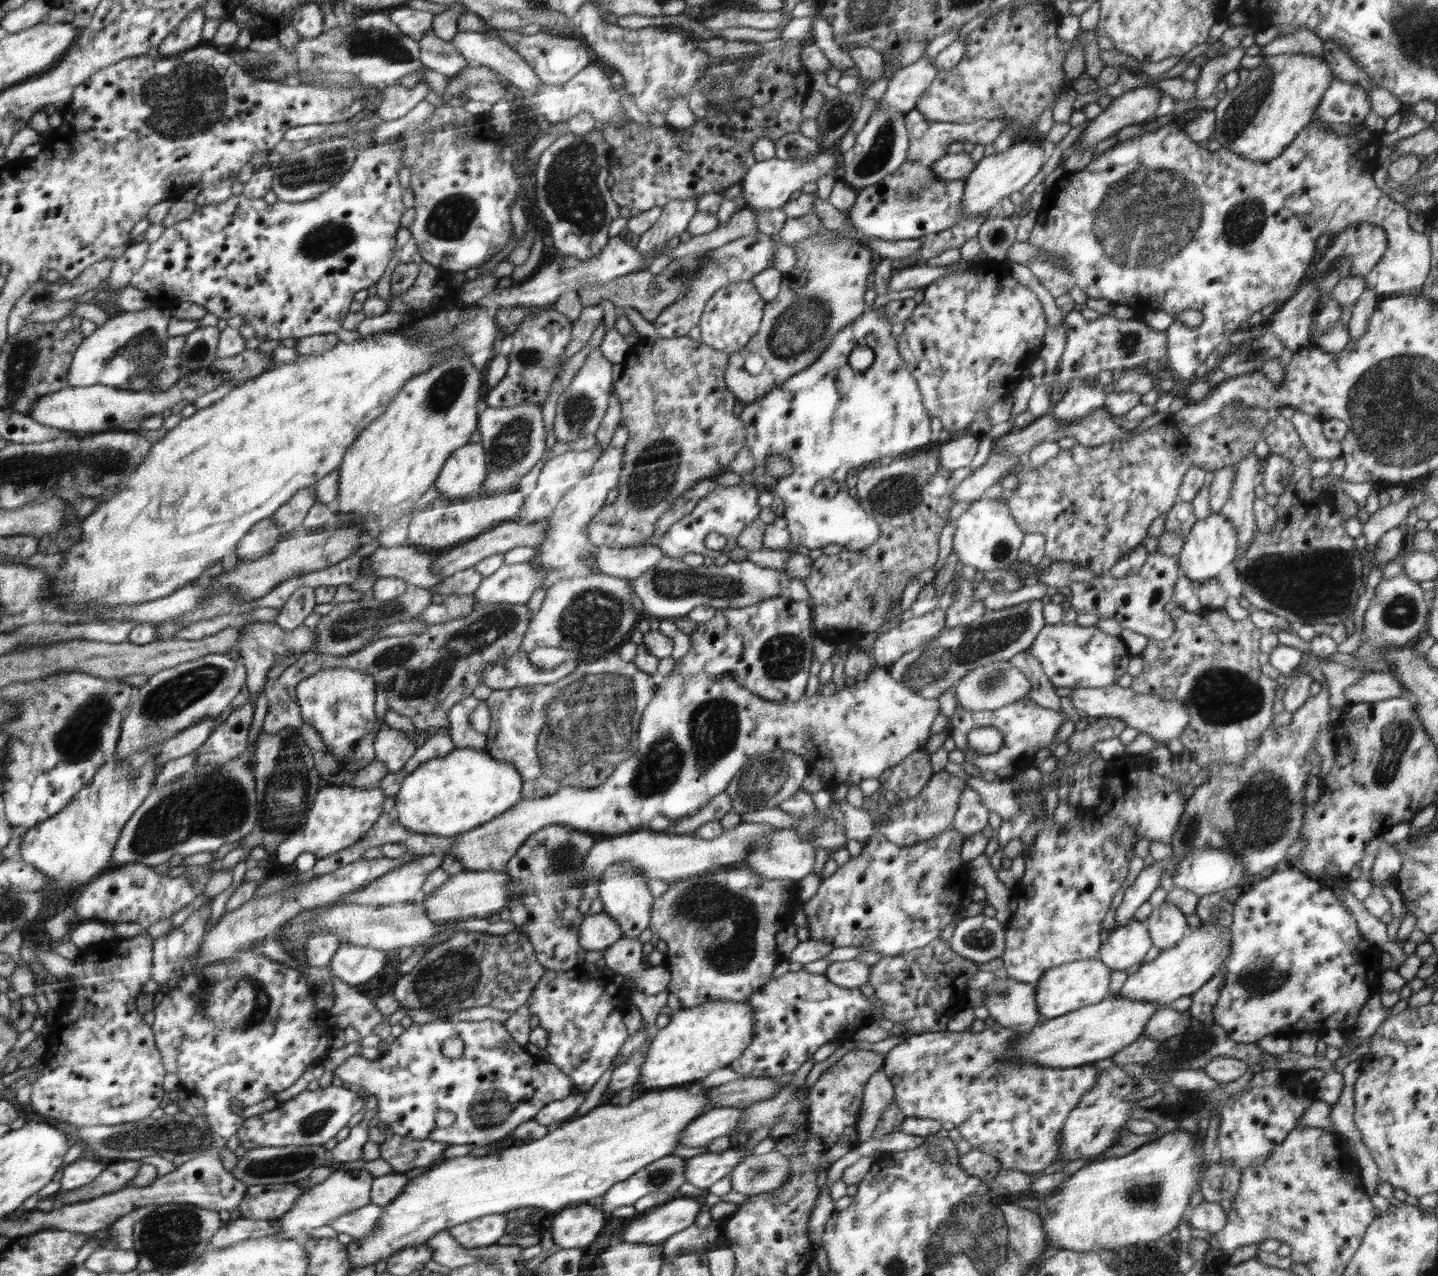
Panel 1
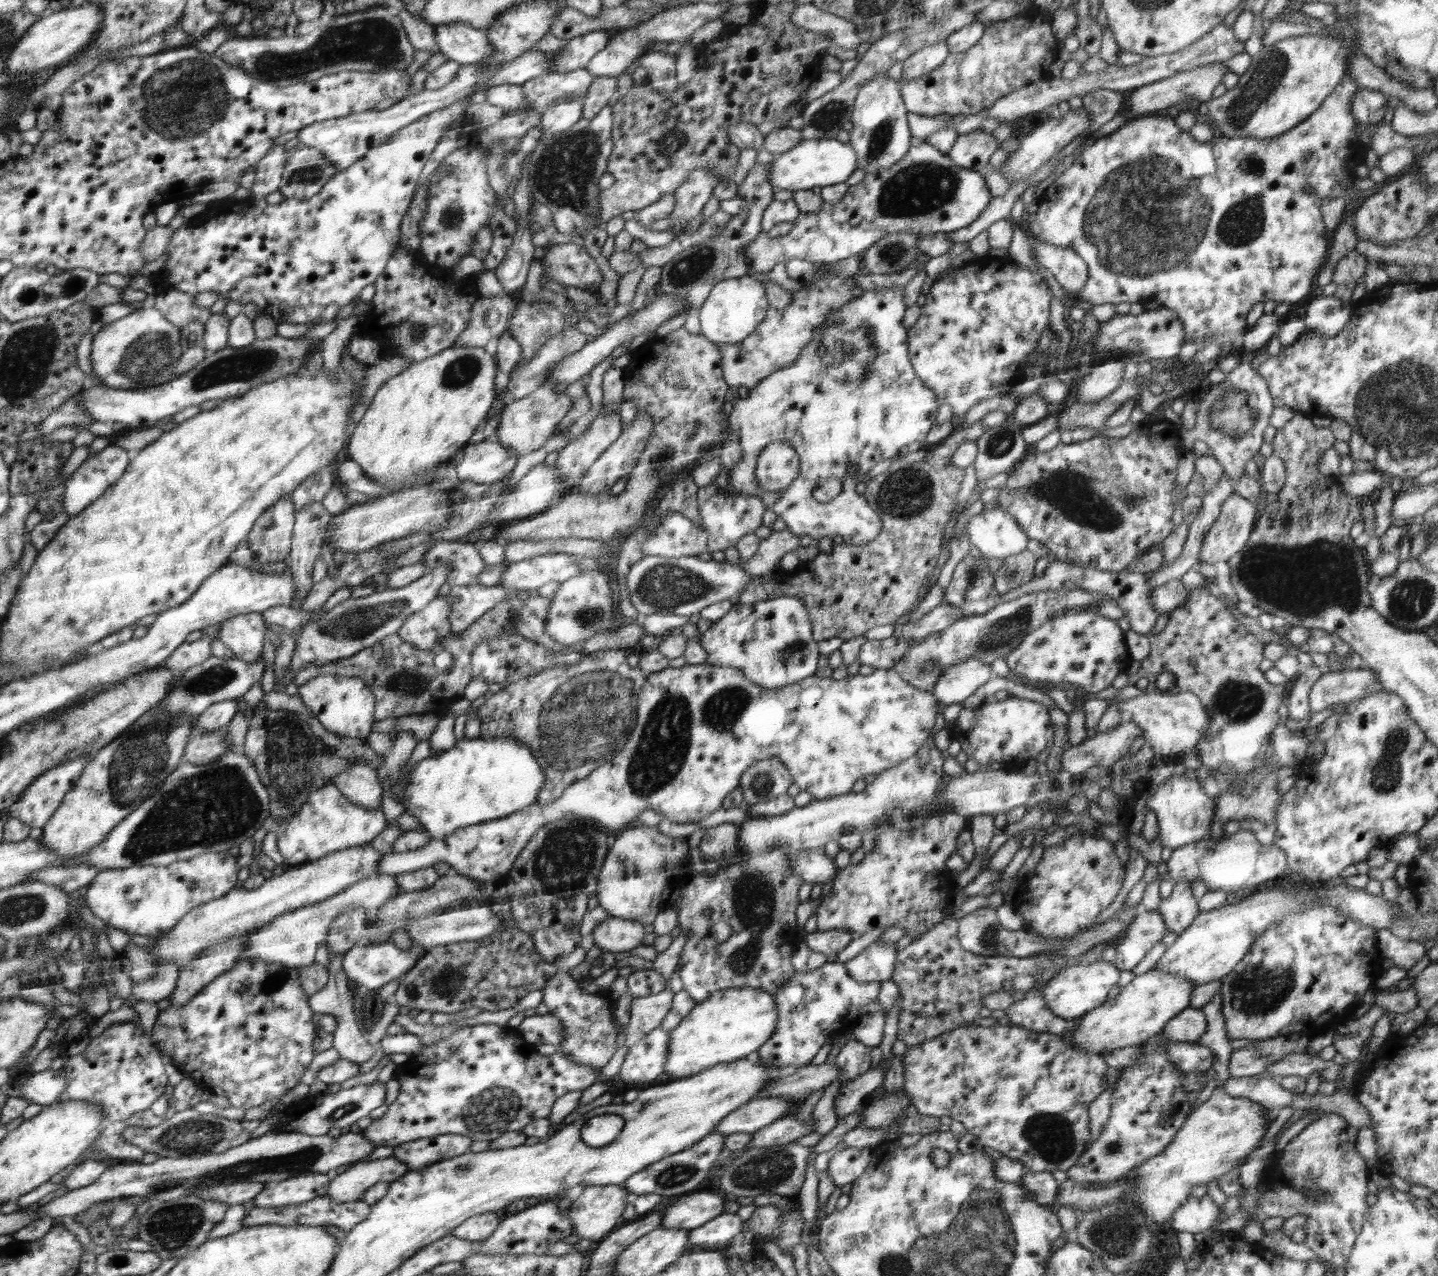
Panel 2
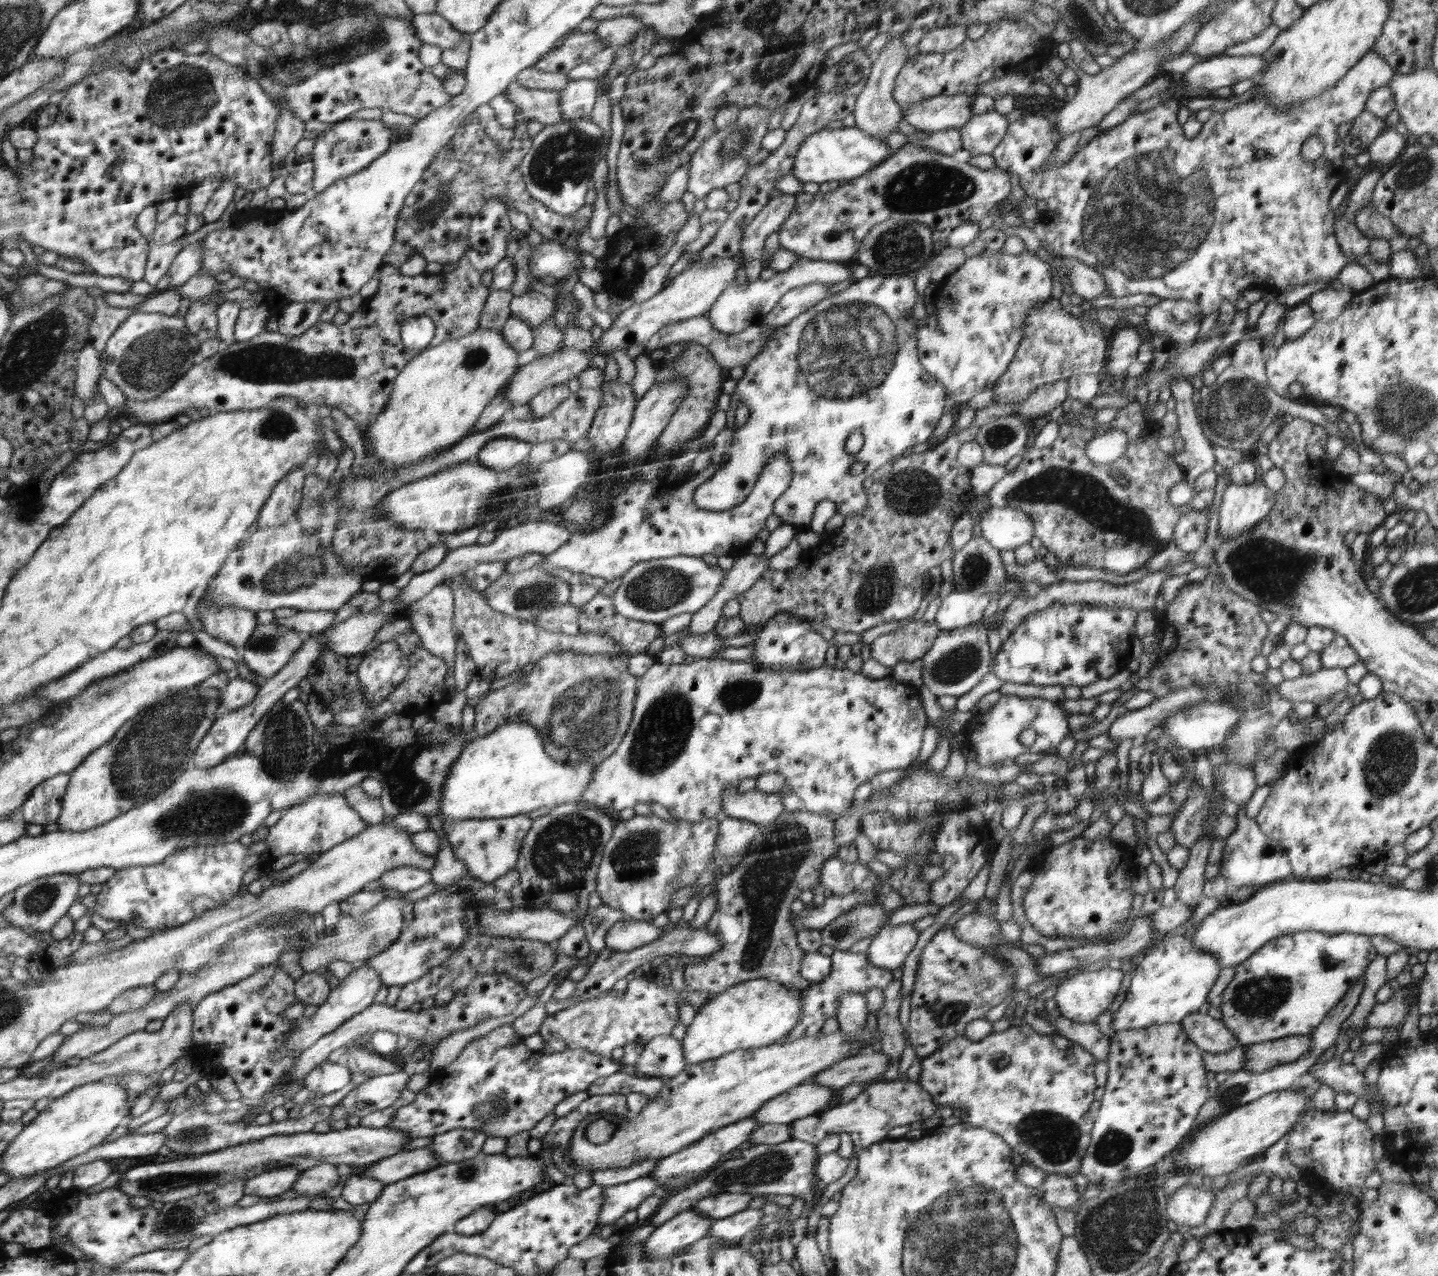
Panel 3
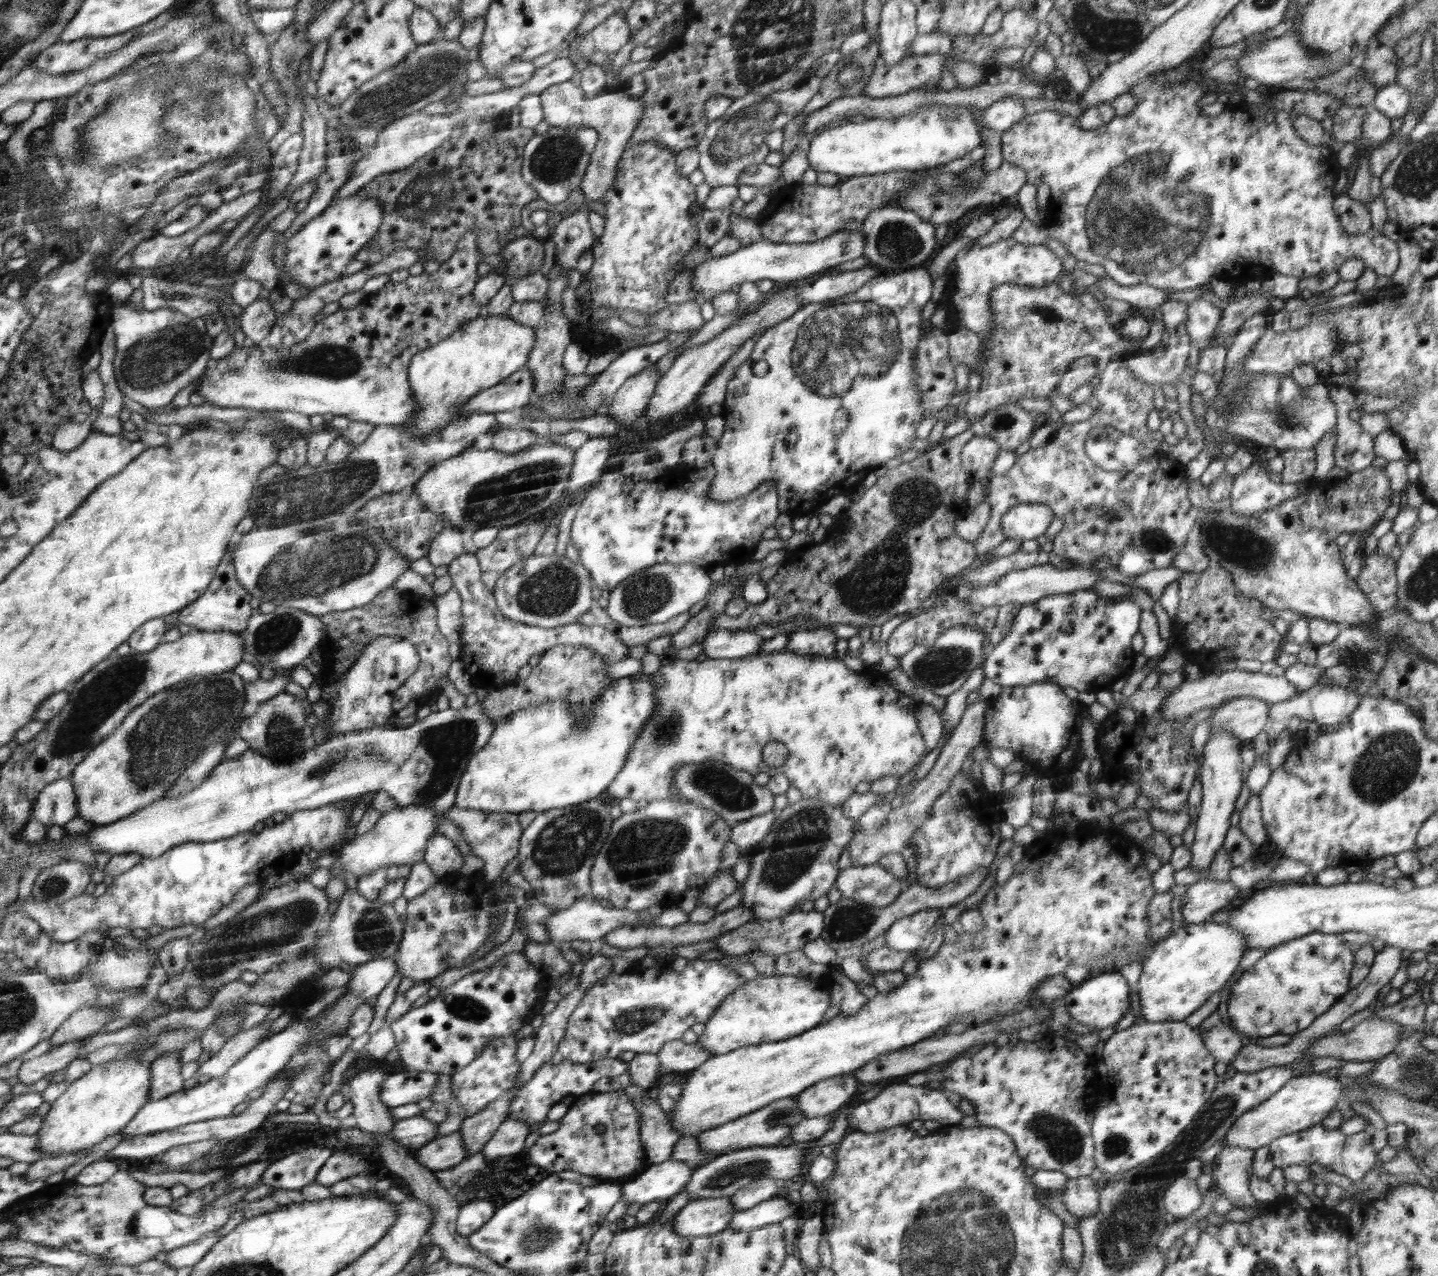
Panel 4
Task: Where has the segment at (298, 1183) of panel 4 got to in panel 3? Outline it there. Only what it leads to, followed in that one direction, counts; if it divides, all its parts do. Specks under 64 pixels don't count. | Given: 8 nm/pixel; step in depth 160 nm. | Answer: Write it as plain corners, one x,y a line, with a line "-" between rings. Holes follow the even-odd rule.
278,1169
268,1171
245,1182
244,1195
256,1194
259,1197
273,1197
289,1190
300,1180
302,1171
298,1169

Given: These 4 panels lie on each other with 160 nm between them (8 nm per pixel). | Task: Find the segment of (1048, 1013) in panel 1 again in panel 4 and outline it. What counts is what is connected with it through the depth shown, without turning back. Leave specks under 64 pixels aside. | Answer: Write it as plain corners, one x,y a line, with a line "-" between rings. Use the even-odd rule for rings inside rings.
1116,970
1101,971
1093,973
1080,984
1063,996
1062,1000
1065,1002
1068,1014
1074,1020
1082,1025
1094,1027
1098,1032
1102,1029
1115,1026
1120,1022
1126,1009
1130,1007
1130,986
1126,978
1118,973

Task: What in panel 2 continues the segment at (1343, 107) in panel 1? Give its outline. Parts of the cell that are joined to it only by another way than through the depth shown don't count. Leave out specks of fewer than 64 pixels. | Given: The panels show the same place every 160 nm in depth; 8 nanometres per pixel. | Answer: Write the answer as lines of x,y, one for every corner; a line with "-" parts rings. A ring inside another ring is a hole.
1359,88
1351,96
1349,104
1355,122
1371,126
1380,123
1390,108
1386,94
1369,88

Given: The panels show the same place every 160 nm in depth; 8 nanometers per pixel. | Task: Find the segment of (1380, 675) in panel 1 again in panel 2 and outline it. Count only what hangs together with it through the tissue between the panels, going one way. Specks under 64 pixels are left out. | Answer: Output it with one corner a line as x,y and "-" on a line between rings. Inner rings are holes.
1365,667
1324,673
1310,691
1311,715
1333,704
1361,700
1380,689
1376,673

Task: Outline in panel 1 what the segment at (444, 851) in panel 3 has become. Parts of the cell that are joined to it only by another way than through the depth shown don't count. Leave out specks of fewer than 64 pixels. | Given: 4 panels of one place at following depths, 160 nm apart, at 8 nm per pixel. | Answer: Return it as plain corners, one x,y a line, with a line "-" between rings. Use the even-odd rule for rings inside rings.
454,748
444,757
420,764
403,779
395,795
398,822
412,832
461,835
512,810
522,801
524,780
511,762
496,760
486,750

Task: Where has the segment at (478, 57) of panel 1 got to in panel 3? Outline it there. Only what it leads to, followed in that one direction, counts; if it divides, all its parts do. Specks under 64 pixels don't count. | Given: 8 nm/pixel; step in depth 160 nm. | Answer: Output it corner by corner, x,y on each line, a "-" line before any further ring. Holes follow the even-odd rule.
437,13
413,15
413,26
417,37
423,43
433,44
442,49
458,46
463,39
463,33

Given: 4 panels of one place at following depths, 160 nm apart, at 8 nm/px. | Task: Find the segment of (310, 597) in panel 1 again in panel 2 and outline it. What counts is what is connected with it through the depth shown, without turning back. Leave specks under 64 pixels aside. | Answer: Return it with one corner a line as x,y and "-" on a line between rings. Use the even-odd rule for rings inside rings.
320,502
296,512
289,553
289,571
295,586
295,597
289,605
293,609
301,606
313,587
312,569
315,560
320,557
325,543
323,534
332,517
334,515
326,512

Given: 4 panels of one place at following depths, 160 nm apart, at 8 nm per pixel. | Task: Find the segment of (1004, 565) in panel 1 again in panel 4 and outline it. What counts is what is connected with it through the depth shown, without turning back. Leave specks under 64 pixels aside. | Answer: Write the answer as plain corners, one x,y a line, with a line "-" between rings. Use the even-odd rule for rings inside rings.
1018,503
1005,512
1001,518
1001,526
1008,540
1032,540
1043,538
1053,517
1047,504

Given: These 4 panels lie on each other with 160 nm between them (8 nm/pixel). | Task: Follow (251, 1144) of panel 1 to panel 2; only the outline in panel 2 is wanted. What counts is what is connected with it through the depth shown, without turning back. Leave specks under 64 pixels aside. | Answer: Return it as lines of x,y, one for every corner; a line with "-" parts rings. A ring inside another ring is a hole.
376,1081
372,1085
357,1084
352,1088
342,1089
336,1093
329,1094
311,1094
305,1100
292,1099
288,1100
283,1116
273,1124
270,1131
272,1132
303,1132
310,1136
320,1136
326,1134
330,1128
346,1128
360,1120
362,1116
369,1116
374,1108
384,1103
386,1096
386,1087
384,1084

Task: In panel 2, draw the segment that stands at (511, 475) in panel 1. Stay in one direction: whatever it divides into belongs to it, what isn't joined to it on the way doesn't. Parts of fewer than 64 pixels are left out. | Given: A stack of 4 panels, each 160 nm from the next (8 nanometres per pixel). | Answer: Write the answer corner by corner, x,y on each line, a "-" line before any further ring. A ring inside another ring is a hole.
549,388
536,390
526,398
510,401
497,410
500,424
496,431
496,438
502,447
516,450
518,459
542,448
550,437
556,425
562,421
572,408
570,397
565,392
555,392

